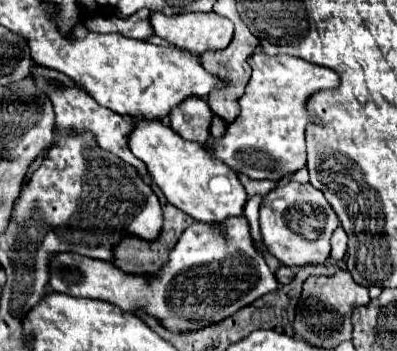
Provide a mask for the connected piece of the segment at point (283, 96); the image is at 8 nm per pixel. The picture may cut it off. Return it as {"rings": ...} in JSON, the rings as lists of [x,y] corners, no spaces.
{"rings":[[[255,53],[249,65],[253,73],[239,99],[241,115],[227,127],[225,137],[215,141],[213,155],[233,171],[241,171],[251,179],[291,179],[307,165],[305,127],[309,123],[321,123],[319,117],[307,111],[305,103],[317,91],[337,89],[339,75],[333,69],[291,55],[271,57],[267,53]]]}

